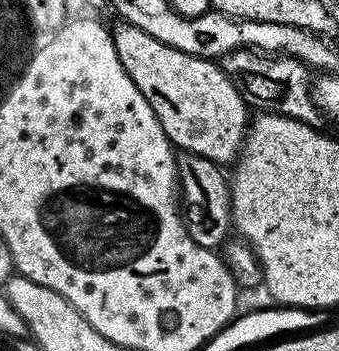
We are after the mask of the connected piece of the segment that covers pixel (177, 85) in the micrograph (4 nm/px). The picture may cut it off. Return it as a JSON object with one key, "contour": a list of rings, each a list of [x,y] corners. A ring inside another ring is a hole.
{"contour":[[[123,20],[117,23],[117,26],[111,27],[111,32],[118,60],[122,60],[126,76],[130,76],[130,80],[138,84],[138,92],[146,96],[146,104],[154,108],[154,116],[158,116],[158,124],[162,124],[162,132],[166,132],[173,147],[184,154],[197,154],[217,164],[235,163],[240,150],[244,147],[244,136],[248,133],[250,107],[238,92],[238,88],[234,88],[219,61],[178,52],[178,48],[170,48],[170,44],[154,40],[154,36],[142,32],[134,24]]]}

